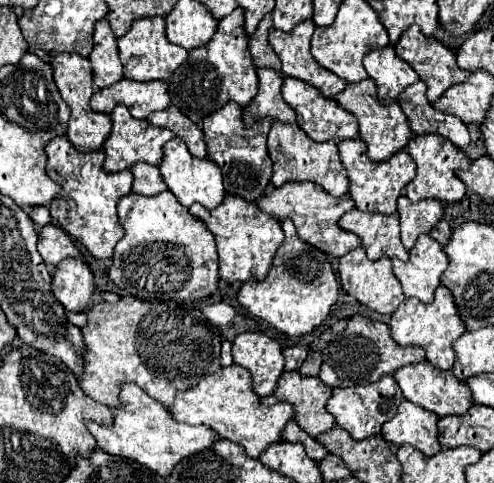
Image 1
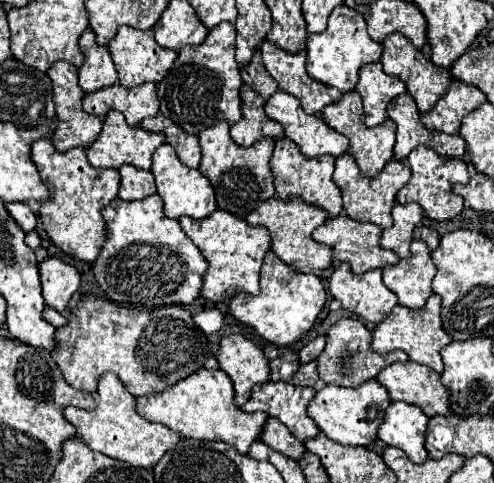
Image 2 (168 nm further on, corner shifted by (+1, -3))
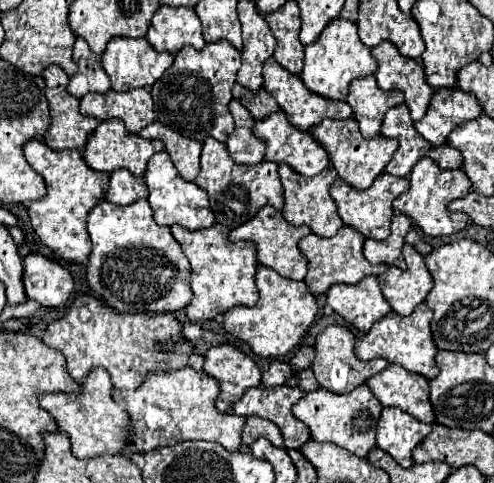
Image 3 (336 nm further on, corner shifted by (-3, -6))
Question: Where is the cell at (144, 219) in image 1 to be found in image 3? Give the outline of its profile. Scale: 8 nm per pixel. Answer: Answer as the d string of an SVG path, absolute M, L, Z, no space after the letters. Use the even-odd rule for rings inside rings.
M146 200L128 206L110 202L96 204L86 222L92 252L86 266L86 280L100 298L120 312L178 312L192 300L188 286L188 260L172 238L170 228L158 226Z

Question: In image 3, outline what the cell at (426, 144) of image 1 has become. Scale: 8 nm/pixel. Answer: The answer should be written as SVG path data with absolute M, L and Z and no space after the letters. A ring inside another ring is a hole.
M420 158L410 172L410 188L394 200L394 210L406 214L428 236L450 236L464 230L470 218L468 214L448 212L448 204L456 198L464 198L468 192L470 182L464 170L440 170L430 158Z

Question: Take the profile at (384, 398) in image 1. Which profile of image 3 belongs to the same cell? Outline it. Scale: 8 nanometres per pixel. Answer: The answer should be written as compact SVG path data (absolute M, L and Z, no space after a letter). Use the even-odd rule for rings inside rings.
M366 384L354 388L350 394L332 394L324 388L318 388L314 392L304 394L292 406L292 414L308 426L310 438L314 442L332 442L360 458L366 456L376 446L374 434L376 434L376 422L380 418L380 412L382 412L382 406L368 390Z

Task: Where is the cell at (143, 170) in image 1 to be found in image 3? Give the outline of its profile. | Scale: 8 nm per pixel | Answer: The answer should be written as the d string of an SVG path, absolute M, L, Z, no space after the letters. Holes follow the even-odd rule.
M128 170L110 172L110 184L104 200L116 206L126 206L136 202L136 198L146 198L146 196L148 196L148 188L144 186L142 176L132 176Z

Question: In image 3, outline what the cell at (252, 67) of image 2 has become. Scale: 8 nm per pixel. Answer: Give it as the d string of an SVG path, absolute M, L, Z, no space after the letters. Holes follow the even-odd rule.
M234 84L232 96L234 96L238 102L242 102L242 106L252 114L254 120L264 120L264 118L270 116L272 112L278 112L276 100L274 100L266 90L260 90L258 94L252 94L250 90L244 90L244 86Z

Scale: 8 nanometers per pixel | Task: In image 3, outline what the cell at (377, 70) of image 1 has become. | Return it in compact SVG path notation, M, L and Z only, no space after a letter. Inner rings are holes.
M368 76L352 82L346 102L354 110L354 118L360 126L360 134L364 138L374 138L380 132L380 122L386 110L404 104L404 96L398 90L382 92L376 86L376 78Z

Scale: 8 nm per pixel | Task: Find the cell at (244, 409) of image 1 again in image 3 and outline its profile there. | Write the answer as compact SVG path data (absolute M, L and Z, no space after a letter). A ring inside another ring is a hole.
M184 366L182 370L152 372L152 374L146 376L142 386L136 388L136 390L114 390L112 392L114 402L120 404L130 418L130 438L132 438L132 444L134 444L134 448L124 450L122 454L126 454L126 452L146 454L154 448L174 446L174 444L184 442L184 440L210 440L210 442L222 444L226 450L240 450L240 434L242 434L242 428L244 428L244 418L218 412L214 408L214 400L216 400L218 394L220 394L218 382L212 376L208 376L204 372L198 372L190 366Z

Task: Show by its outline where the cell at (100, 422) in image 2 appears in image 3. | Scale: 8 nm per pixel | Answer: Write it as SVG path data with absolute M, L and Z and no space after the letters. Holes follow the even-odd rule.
M92 368L86 380L80 384L80 392L56 392L40 394L40 406L52 414L58 424L58 430L64 430L70 436L72 454L76 458L92 458L100 454L120 454L124 448L132 446L130 442L130 422L124 410L112 402L112 382L104 368Z

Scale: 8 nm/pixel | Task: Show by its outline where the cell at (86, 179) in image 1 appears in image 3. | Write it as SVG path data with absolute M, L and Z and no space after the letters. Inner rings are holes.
M28 140L24 144L24 158L46 182L46 196L36 202L30 202L28 206L30 224L36 236L62 260L86 264L92 246L88 242L84 222L88 210L92 210L92 206L96 206L104 198L110 174L92 172L78 150L52 150L42 140Z

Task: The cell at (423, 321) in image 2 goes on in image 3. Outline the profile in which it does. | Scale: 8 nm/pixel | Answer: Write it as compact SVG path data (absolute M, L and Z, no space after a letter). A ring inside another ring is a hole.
M418 304L410 316L400 316L395 312L390 312L380 319L370 332L366 332L360 340L356 340L356 356L364 362L374 360L374 358L386 358L388 362L404 366L408 372L416 372L424 378L436 378L440 370L436 370L436 346L432 342L432 332L430 332L430 320L432 312L428 310L426 304Z

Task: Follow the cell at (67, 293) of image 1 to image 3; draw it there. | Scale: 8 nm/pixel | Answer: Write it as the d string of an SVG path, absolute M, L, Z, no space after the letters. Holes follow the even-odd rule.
M40 254L24 256L22 278L28 300L34 300L46 308L62 306L74 288L70 272L58 262L52 262Z

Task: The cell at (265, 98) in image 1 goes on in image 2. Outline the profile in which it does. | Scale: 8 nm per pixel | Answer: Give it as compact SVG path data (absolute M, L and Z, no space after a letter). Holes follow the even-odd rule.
M244 85L242 87L242 119L230 127L230 135L238 145L252 145L260 137L282 137L284 125L268 119L264 113L264 97L254 89Z

